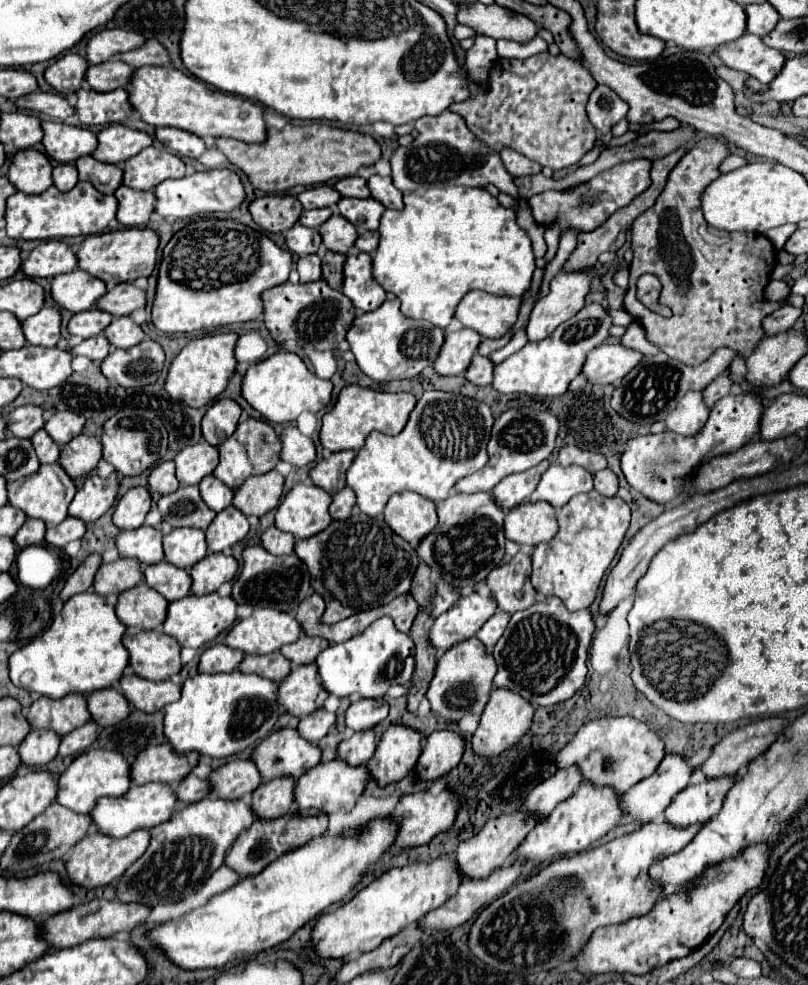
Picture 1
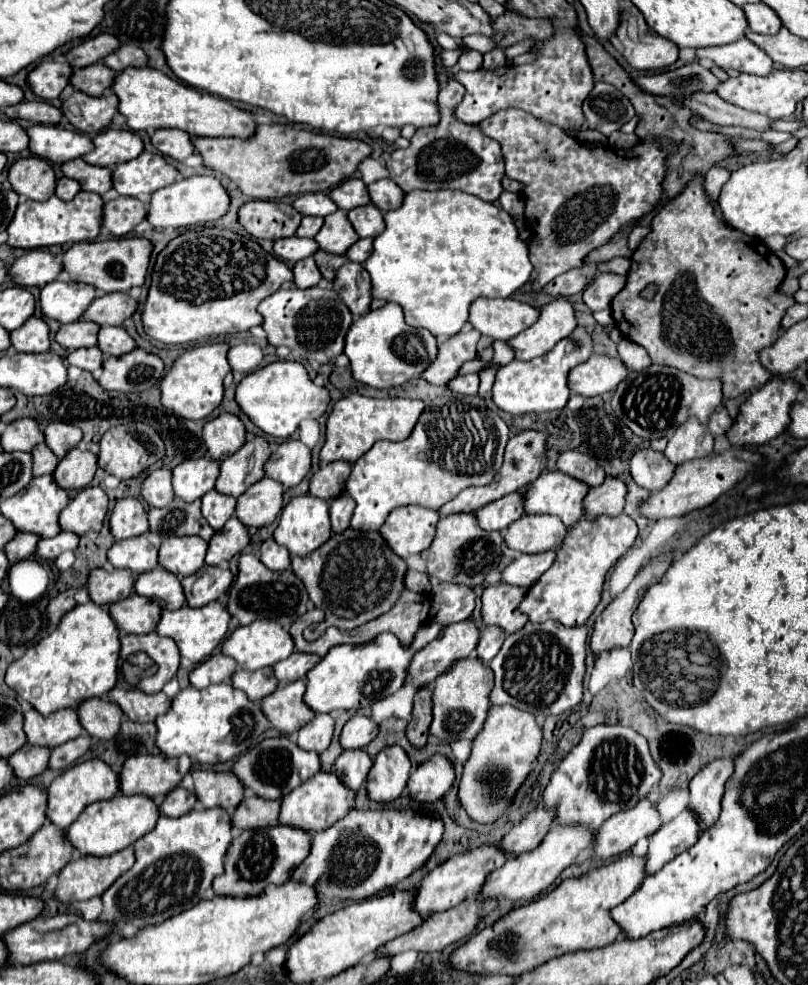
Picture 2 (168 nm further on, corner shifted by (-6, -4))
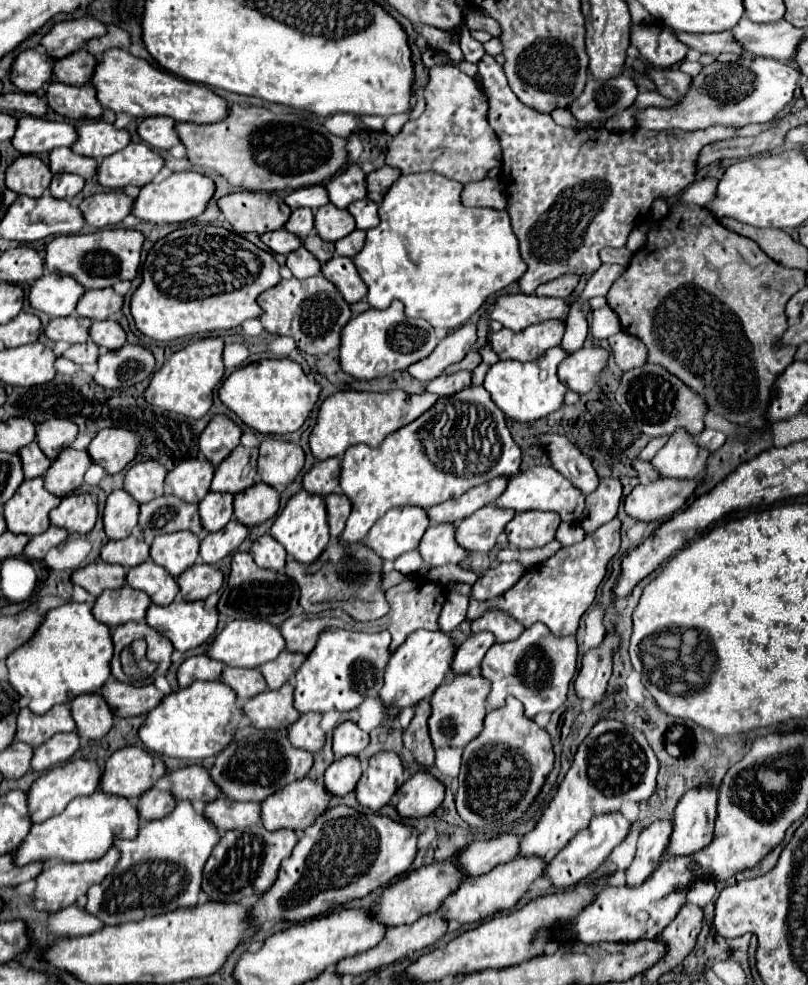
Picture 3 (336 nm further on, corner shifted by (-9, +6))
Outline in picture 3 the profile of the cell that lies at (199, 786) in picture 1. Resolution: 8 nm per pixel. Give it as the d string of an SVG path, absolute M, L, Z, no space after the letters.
M145 791L145 795L139 797L137 813L141 821L153 821L169 815L175 809L175 799L169 791Z

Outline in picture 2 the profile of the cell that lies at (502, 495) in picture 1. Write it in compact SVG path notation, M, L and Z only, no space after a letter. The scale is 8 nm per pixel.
M520 489L518 493L510 493L498 501L492 501L490 505L478 509L476 517L478 517L480 527L486 531L492 531L492 529L502 531L512 521L520 519L524 515L522 497L524 497L524 489Z

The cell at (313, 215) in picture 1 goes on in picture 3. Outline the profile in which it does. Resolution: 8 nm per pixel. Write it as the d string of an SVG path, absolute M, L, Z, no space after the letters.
M297 209L291 211L289 221L285 223L285 231L305 239L313 231L313 211L311 209Z

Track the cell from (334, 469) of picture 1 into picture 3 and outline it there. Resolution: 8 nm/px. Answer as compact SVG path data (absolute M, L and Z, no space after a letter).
M325 459L317 461L309 473L303 475L303 489L313 495L329 495L335 493L339 487L339 459Z

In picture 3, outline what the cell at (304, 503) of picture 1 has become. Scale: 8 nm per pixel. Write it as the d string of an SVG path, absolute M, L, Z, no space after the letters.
M299 491L295 493L285 509L277 515L273 527L271 527L271 537L277 539L289 557L293 557L297 563L313 563L319 559L321 551L327 547L329 543L329 525L327 525L327 519L325 519L325 503L323 503L323 497L319 495L313 495L313 493L307 493L307 491Z

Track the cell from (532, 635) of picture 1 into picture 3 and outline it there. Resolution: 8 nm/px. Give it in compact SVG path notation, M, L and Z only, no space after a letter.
M535 623L533 627L525 629L519 639L503 645L493 645L487 651L481 663L481 675L491 683L491 693L487 695L487 711L501 707L505 703L505 697L513 695L523 703L525 715L529 719L539 713L553 713L565 703L575 669L575 637L553 637L543 623Z

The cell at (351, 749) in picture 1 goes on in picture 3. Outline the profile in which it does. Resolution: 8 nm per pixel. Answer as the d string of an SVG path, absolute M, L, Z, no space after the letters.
M343 757L339 761L333 761L325 775L323 785L325 791L329 791L333 797L343 797L351 793L361 777L361 763L357 757Z

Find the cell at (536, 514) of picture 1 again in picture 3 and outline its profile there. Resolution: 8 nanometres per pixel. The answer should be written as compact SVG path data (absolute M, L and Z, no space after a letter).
M525 511L517 513L505 527L509 543L519 549L543 547L555 539L555 531L561 519L549 511Z

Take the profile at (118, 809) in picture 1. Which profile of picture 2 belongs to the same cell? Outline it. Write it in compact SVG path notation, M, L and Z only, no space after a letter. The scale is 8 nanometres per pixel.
M116 795L108 801L96 801L88 805L80 817L68 827L68 839L82 855L112 855L130 847L138 837L146 835L158 823L158 803L142 795Z

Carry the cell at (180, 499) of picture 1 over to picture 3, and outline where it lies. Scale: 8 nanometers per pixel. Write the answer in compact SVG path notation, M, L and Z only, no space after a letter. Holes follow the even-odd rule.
M161 495L149 503L143 503L139 507L139 527L145 539L153 539L155 535L165 535L175 531L191 531L203 537L197 505L183 503L173 495ZM173 527L189 527L189 529L173 529Z

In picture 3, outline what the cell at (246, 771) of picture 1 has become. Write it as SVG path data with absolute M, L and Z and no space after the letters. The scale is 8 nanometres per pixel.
M189 765L179 771L173 771L169 773L169 779L171 779L169 791L175 797L175 801L187 799L199 809L201 805L211 803L219 795L217 785L209 777L209 771L201 765Z

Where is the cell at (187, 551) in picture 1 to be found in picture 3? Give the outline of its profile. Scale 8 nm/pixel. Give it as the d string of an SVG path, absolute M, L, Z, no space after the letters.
M191 531L159 535L151 543L151 561L165 567L171 577L179 577L189 565L197 563L201 539Z

